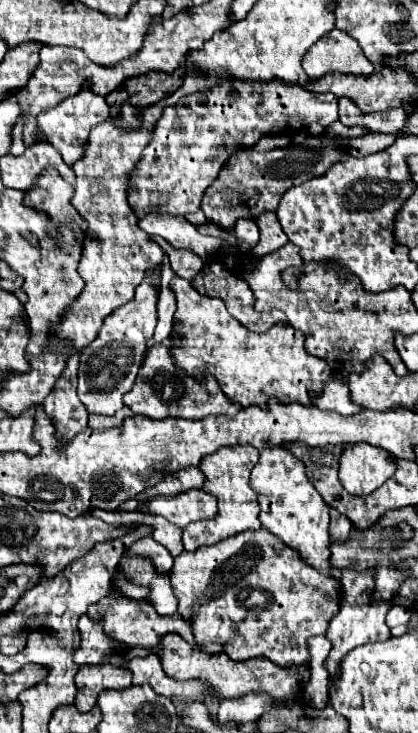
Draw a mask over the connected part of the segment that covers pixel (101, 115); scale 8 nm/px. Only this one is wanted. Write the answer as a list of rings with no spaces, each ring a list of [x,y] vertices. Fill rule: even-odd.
[[[87,85],[77,93],[77,95],[71,95],[67,99],[63,99],[57,107],[53,109],[47,109],[47,111],[41,111],[35,119],[37,119],[37,125],[39,129],[45,133],[45,139],[61,153],[61,157],[65,159],[65,163],[75,163],[79,157],[81,157],[81,147],[85,145],[85,139],[91,131],[91,127],[95,127],[97,123],[105,121],[109,117],[111,109],[109,105],[105,103],[105,97],[103,95],[97,95],[93,93]]]

